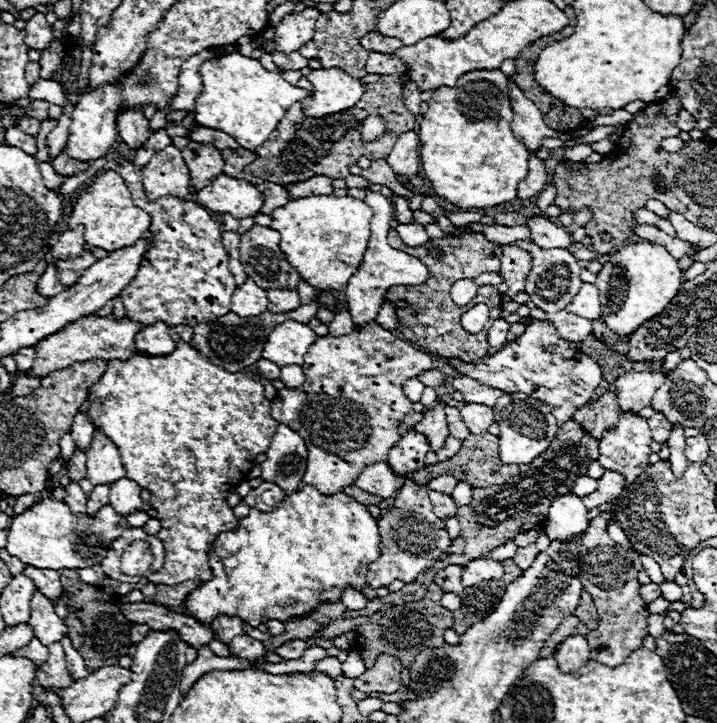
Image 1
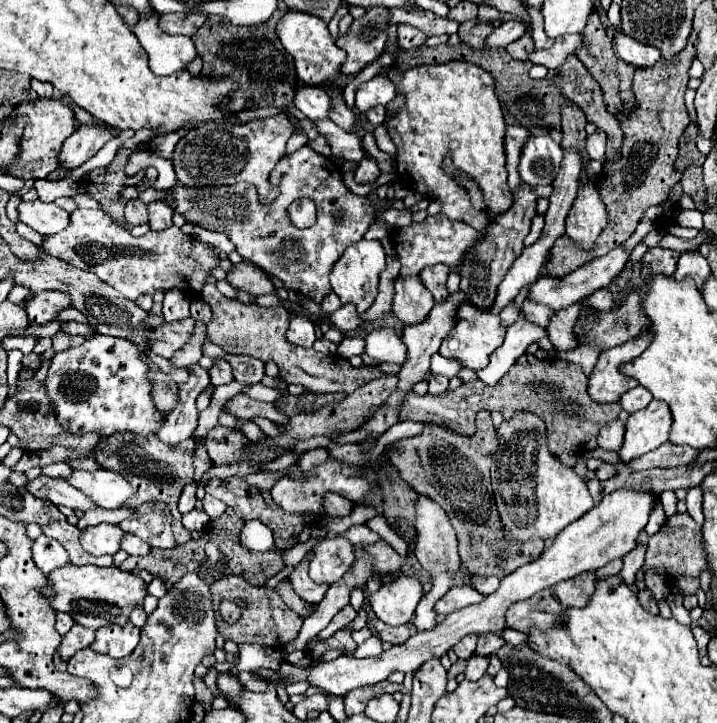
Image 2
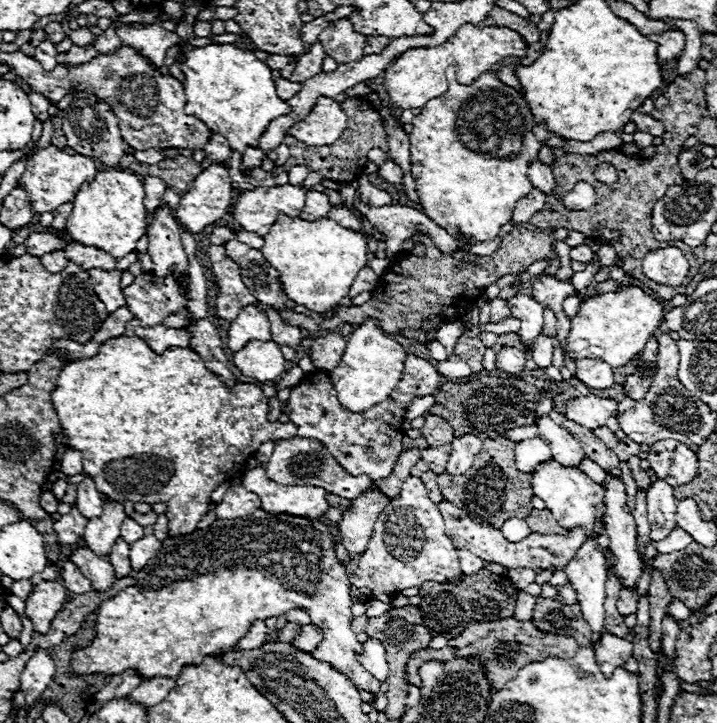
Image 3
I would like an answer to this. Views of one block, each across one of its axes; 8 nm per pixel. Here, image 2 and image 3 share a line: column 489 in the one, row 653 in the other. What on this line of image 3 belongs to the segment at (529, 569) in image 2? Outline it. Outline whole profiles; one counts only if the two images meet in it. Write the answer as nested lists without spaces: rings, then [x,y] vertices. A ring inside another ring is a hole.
[[[606,632],[602,634],[600,642],[594,646],[594,654],[604,676],[610,676],[616,668],[624,666],[624,662],[632,656],[633,644],[620,636]]]

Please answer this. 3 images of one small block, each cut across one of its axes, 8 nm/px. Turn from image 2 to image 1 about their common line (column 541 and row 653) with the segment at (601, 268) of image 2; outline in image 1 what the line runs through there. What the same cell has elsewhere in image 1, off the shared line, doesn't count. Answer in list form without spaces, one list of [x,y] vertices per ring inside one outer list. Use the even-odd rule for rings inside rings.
[[[290,640],[290,642],[282,644],[282,646],[278,646],[276,654],[286,658],[286,660],[296,660],[296,658],[300,658],[304,654],[306,648],[308,648],[308,644],[304,640]]]

